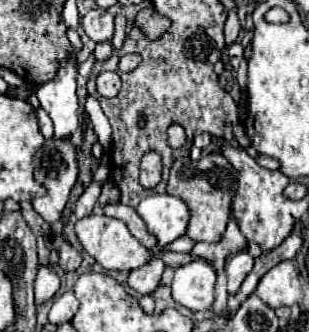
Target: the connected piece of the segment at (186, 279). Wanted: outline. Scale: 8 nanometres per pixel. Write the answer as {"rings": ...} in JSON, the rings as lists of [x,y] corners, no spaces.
{"rings":[[[192,260],[176,270],[172,280],[172,298],[192,312],[208,310],[214,302],[214,282],[214,268],[204,260]]]}

